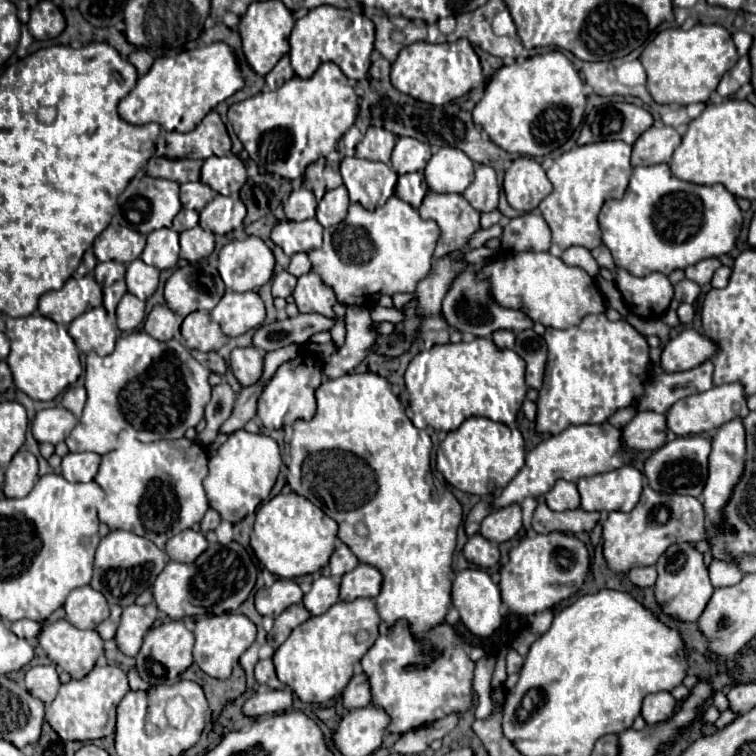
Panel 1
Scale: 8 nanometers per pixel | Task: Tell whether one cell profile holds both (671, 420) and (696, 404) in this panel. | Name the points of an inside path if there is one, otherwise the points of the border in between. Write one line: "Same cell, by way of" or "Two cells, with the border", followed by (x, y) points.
Same cell, by way of (685, 416)

